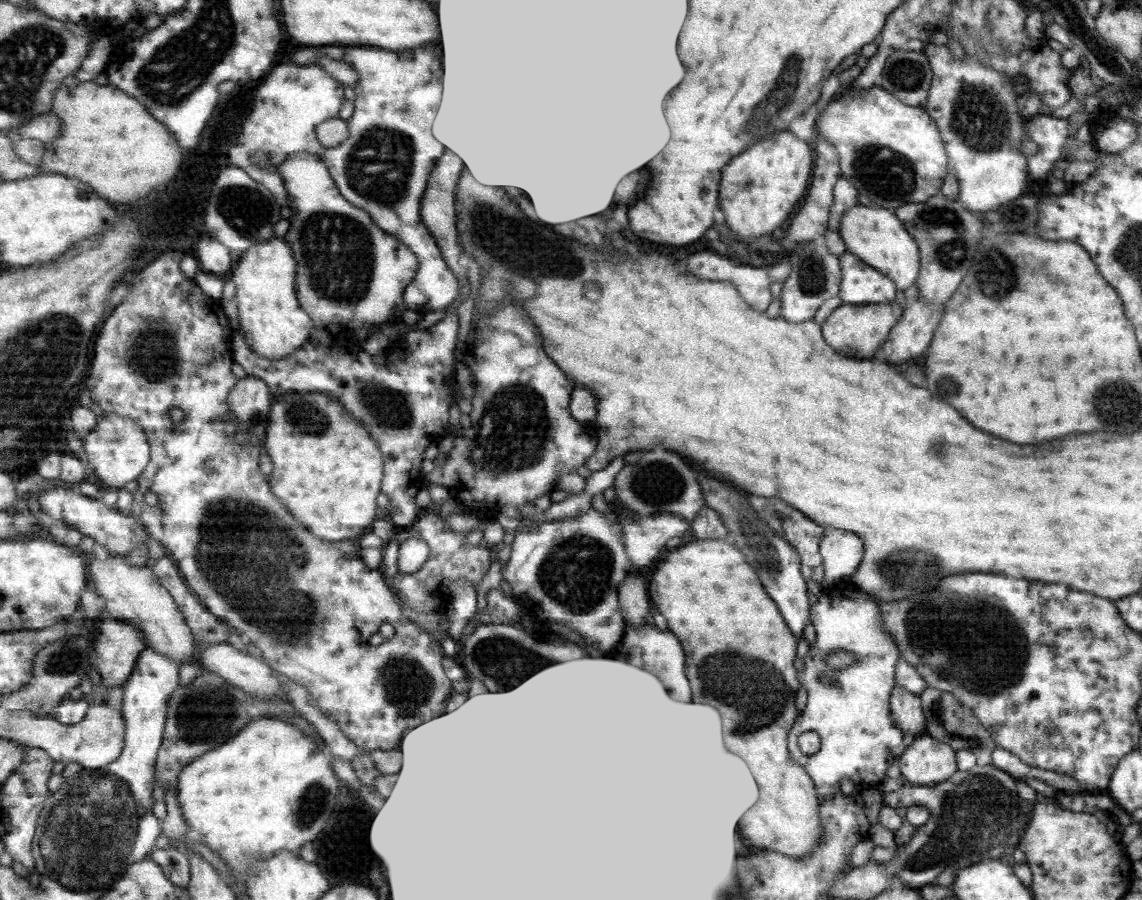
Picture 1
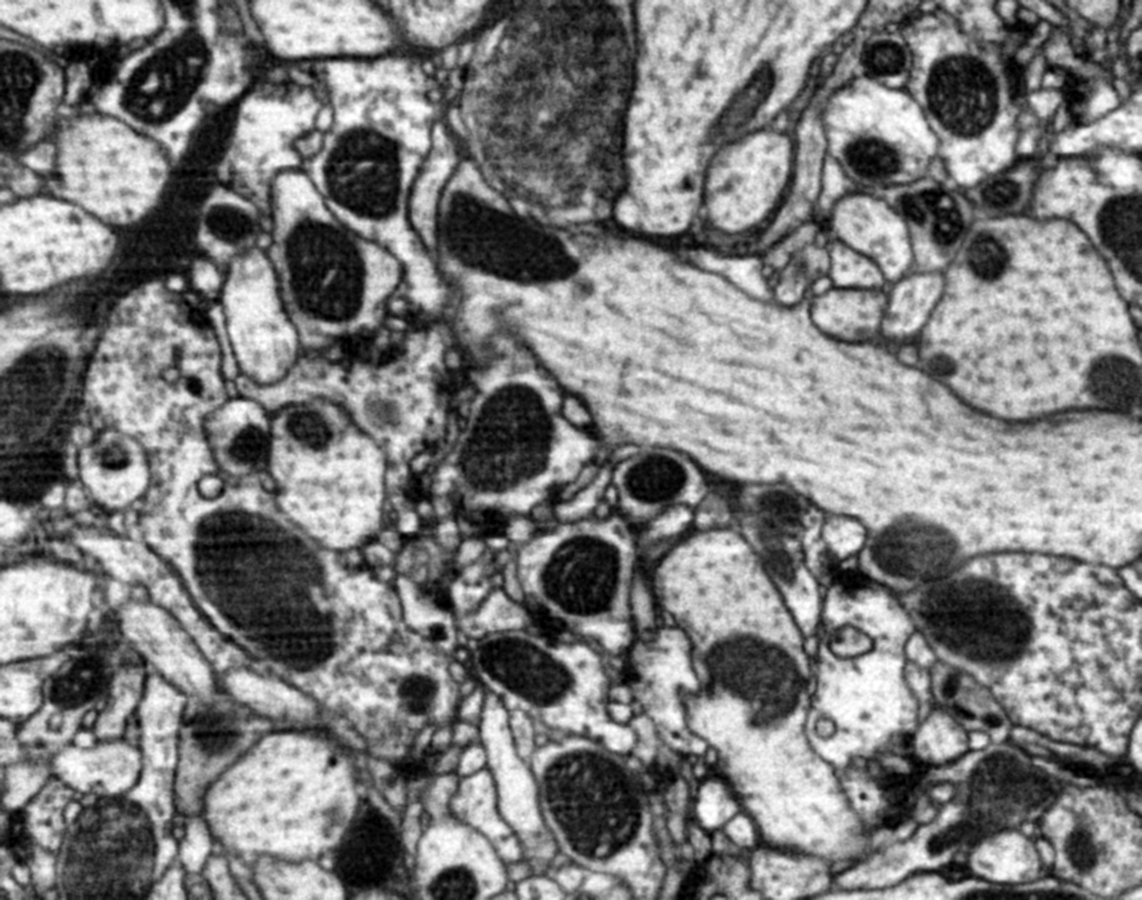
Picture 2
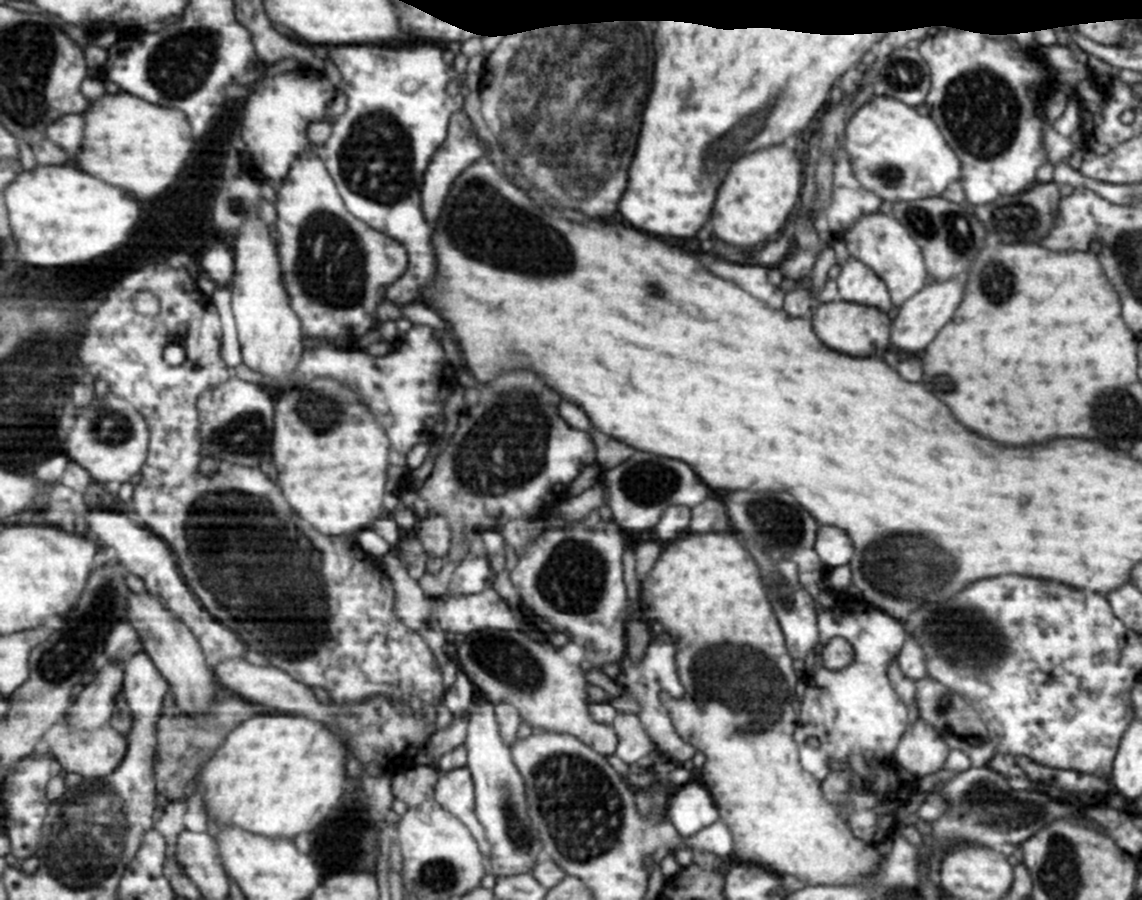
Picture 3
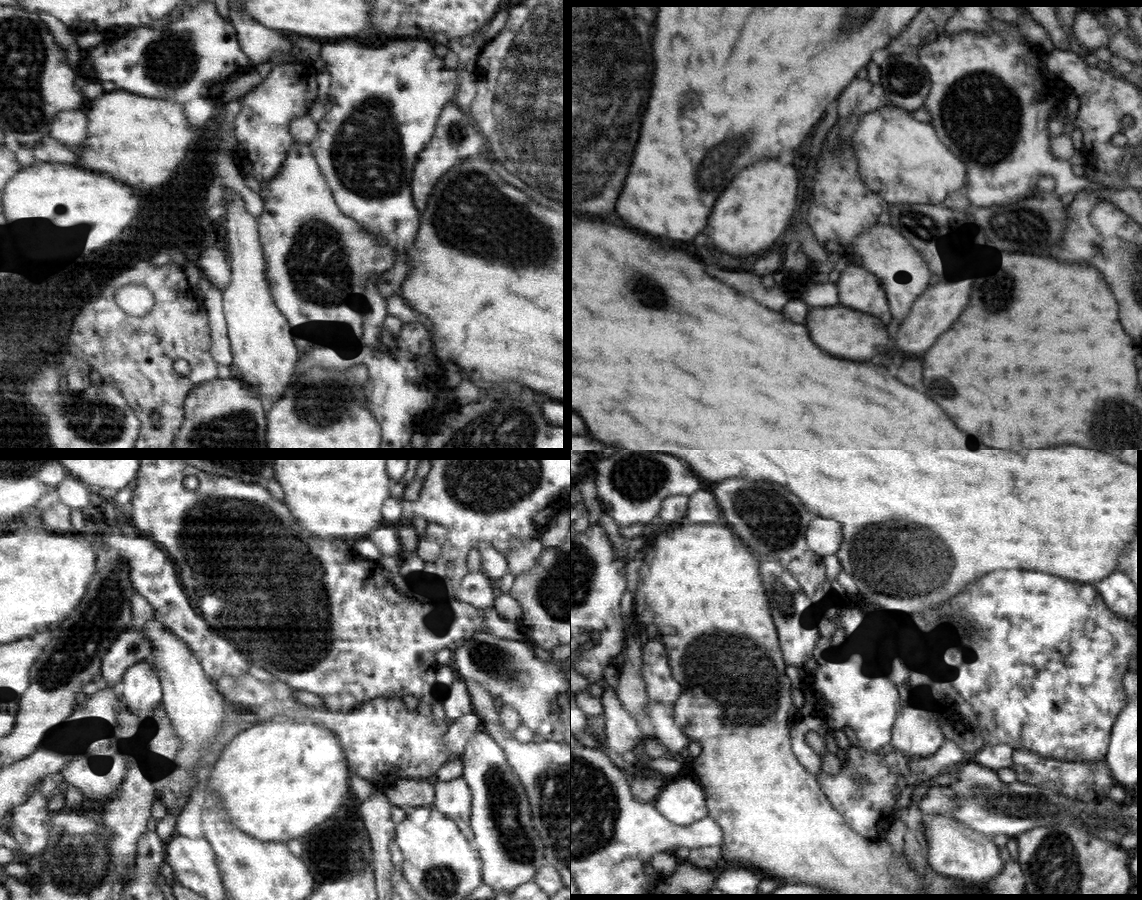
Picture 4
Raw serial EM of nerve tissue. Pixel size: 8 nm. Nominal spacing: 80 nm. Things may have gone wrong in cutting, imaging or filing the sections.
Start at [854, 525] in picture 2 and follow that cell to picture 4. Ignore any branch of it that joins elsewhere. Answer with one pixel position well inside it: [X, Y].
[824, 536]

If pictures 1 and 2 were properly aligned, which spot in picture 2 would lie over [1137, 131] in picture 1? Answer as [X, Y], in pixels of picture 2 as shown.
[1119, 102]

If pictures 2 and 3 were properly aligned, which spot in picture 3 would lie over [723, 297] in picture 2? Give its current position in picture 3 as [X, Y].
[731, 305]

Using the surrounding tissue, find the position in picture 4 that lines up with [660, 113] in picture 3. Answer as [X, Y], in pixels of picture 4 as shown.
[661, 119]

